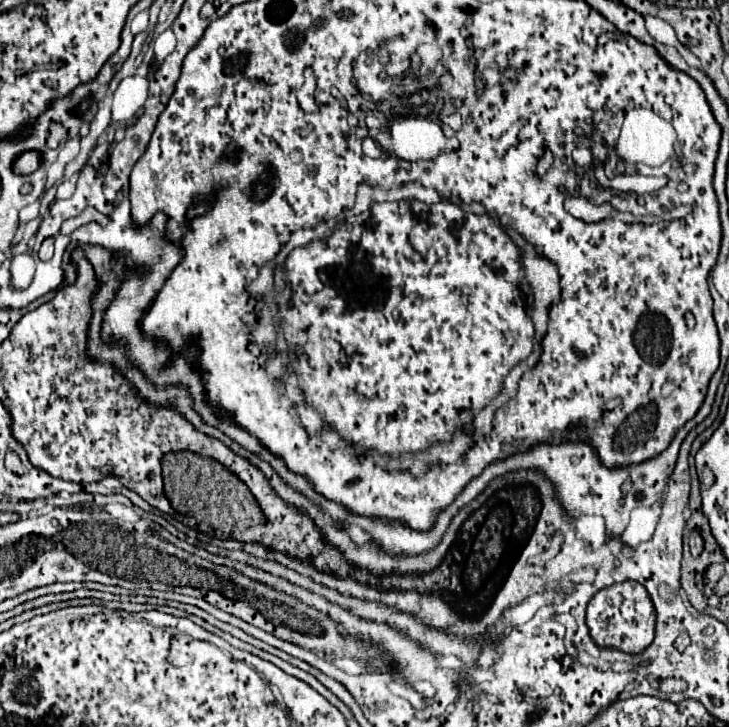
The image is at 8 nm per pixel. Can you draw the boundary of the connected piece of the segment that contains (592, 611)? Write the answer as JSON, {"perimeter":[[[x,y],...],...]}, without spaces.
{"perimeter":[[[622,581],[610,587],[600,589],[588,603],[586,623],[590,627],[590,635],[598,645],[616,647],[626,653],[640,653],[654,639],[654,621],[656,611],[648,591],[636,581]]]}

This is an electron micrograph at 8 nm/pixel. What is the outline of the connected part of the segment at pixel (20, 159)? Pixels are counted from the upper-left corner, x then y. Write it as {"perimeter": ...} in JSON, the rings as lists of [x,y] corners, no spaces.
{"perimeter":[[[24,151],[14,159],[12,171],[16,175],[30,175],[40,167],[40,161],[42,161],[42,157],[38,151]]]}

